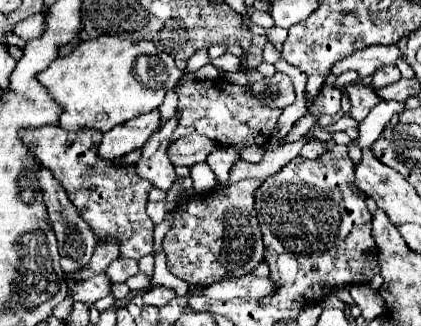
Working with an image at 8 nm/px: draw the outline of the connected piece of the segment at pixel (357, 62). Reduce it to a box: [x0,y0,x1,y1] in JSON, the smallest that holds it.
[332,45,401,77]

